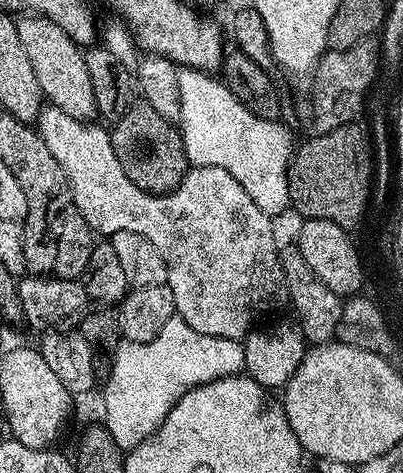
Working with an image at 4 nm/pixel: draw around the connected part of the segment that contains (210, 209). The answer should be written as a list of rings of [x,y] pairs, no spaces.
[[[51,105],[41,110],[34,124],[42,141],[46,141],[46,149],[54,153],[54,161],[58,161],[62,173],[66,173],[71,206],[86,217],[93,232],[104,237],[123,231],[138,233],[162,253],[162,261],[166,261],[168,270],[166,285],[174,293],[176,315],[184,319],[190,329],[210,337],[243,340],[257,326],[256,318],[266,314],[285,294],[284,270],[276,247],[276,235],[272,232],[273,220],[254,205],[250,193],[246,193],[226,169],[192,167],[180,184],[166,195],[152,195],[138,189],[138,185],[126,177],[114,153],[111,134],[98,124],[70,117],[70,113],[62,113],[62,109]]]

